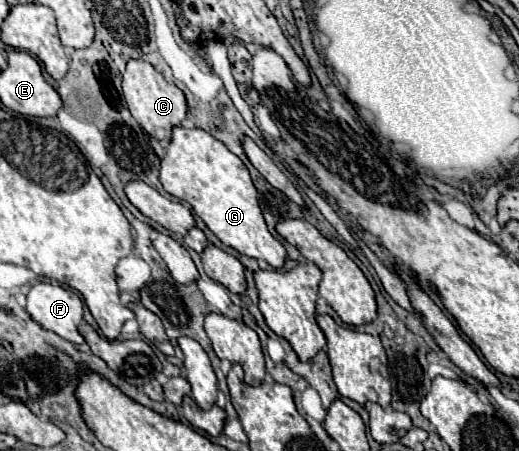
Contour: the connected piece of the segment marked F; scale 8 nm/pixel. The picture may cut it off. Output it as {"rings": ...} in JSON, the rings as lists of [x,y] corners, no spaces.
{"rings":[[[37,283],[27,293],[25,309],[43,329],[57,333],[75,345],[85,341],[77,331],[83,319],[83,303],[75,291],[61,285]]]}

